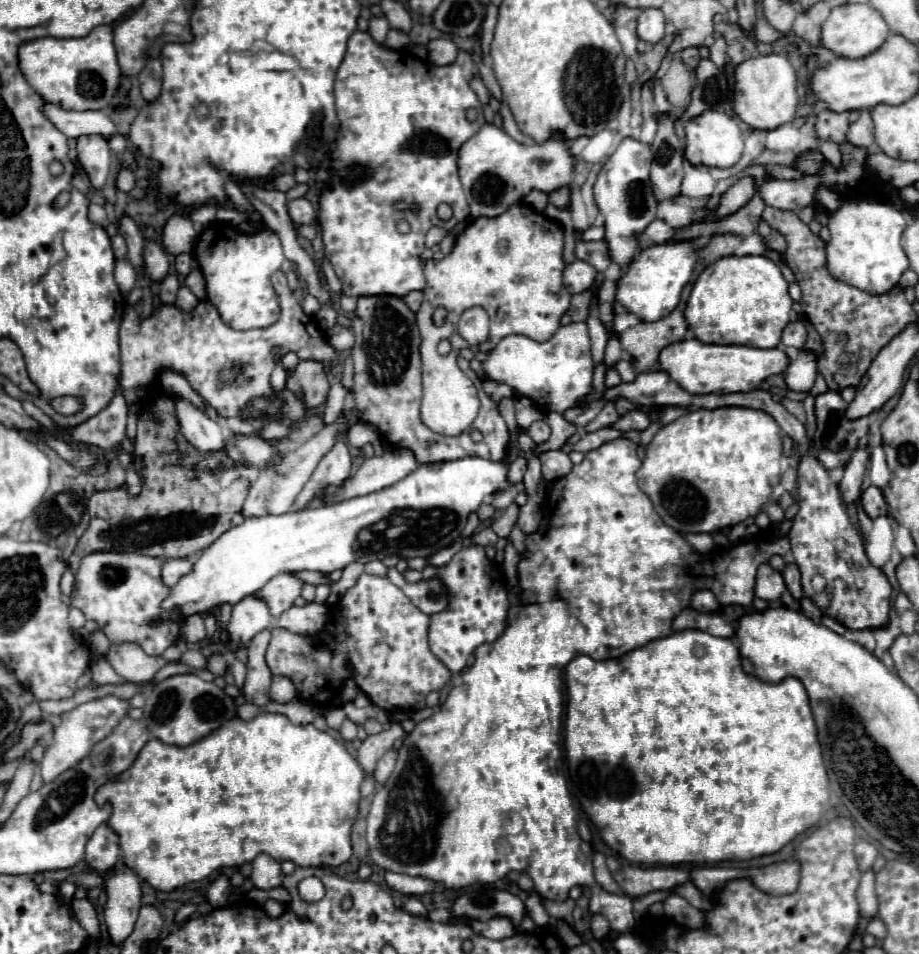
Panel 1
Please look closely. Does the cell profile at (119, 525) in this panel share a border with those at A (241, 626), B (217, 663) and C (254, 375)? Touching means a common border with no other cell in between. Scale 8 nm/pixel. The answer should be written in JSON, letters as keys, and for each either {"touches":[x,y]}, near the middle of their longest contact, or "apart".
{"A":"apart","B":"apart","C":{"touches":[152,406]}}

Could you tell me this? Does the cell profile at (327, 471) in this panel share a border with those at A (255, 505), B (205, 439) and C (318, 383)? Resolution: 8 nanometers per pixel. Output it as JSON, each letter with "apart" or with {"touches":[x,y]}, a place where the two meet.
{"A":{"touches":[317,465]},"B":"apart","C":"apart"}

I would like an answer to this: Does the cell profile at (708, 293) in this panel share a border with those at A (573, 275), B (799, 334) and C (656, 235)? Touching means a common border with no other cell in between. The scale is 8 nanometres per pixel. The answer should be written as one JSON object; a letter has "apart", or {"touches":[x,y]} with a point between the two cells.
{"A":"apart","B":{"touches":[783,329]},"C":"apart"}

